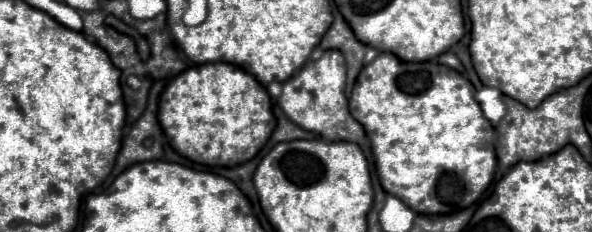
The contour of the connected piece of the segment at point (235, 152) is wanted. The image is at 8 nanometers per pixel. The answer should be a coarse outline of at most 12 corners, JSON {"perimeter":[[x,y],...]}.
{"perimeter":[[226,62],[160,96],[170,146],[204,166],[252,160],[276,126],[266,88]]}

